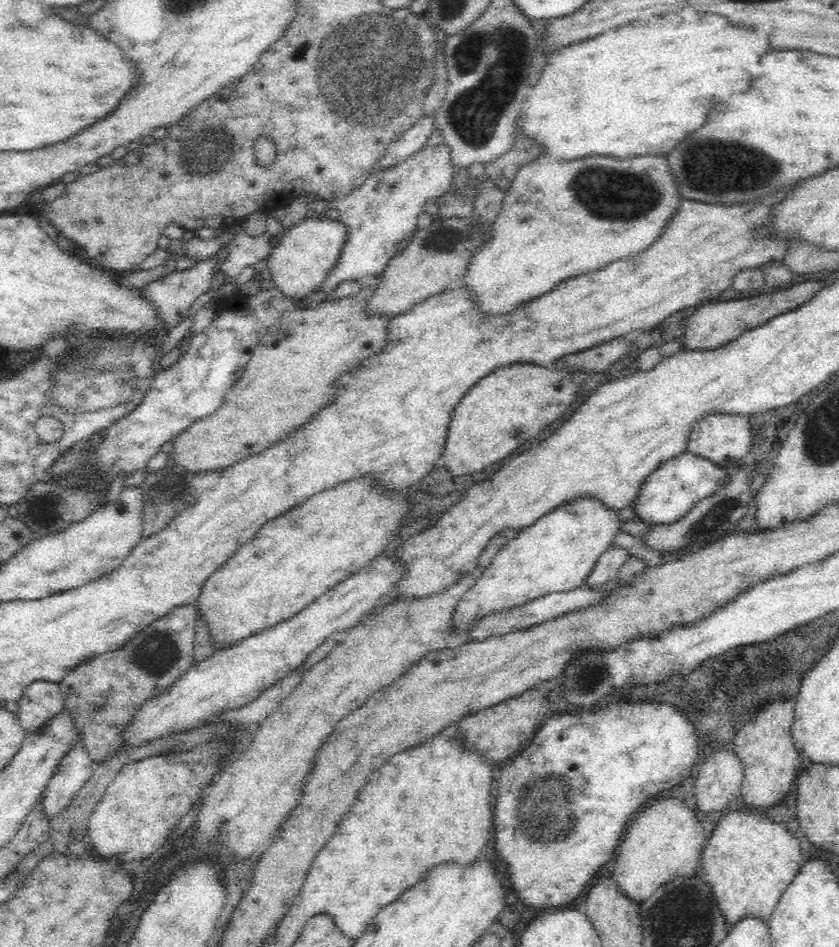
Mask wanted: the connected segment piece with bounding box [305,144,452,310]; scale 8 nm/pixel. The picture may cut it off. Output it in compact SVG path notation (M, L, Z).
M442 144L434 159L424 157L420 150L397 167L369 176L336 197L330 206L338 212L336 220L344 227L344 242L324 280L305 298L306 309L335 300L335 292L343 282L365 281L381 272L386 260L398 254L410 234L421 225L424 201L447 192L451 183L446 146Z

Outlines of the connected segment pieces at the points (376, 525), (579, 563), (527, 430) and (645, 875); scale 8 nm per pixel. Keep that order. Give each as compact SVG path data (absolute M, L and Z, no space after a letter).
M352 481L331 488L328 491L319 492L318 495L311 496L303 505L294 507L286 514L278 515L275 519L267 520L248 542L244 543L236 552L233 552L232 556L229 556L223 563L220 563L220 566L216 568L214 572L210 572L210 574L206 576L206 580L201 584L200 592L198 592L198 596L196 596L193 605L195 606L198 620L204 624L204 630L208 632L208 640L210 640L212 648L216 651L223 651L232 645L238 644L242 639L247 639L257 632L276 626L281 620L286 620L288 616L292 616L292 614L296 614L296 612L305 608L320 592L324 592L326 588L330 588L332 584L336 584L338 580L342 580L344 576L348 576L350 572L354 572L356 568L360 568L364 562L368 562L376 552L380 552L380 550L388 544L388 540L390 540L396 534L398 528L400 528L398 527L400 523L399 520L406 514L407 510L407 506L405 505L406 501L404 500L406 496L407 493L400 492L388 497L378 497L378 495L374 495L374 493L368 493L364 483Z
M593 492L576 494L558 502L526 526L518 526L518 534L492 557L483 575L465 593L458 604L455 618L464 622L456 628L466 630L468 622L494 607L508 607L536 598L546 592L560 592L585 587L589 572L596 566L600 555L615 542L622 530L620 508L610 506Z
M536 365L498 367L466 390L450 410L439 464L454 476L478 473L534 437L574 399L578 387L562 371Z
M658 796L644 810L637 810L630 822L621 829L614 844L612 874L620 888L634 900L644 900L660 882L672 874L692 872L703 844L706 832L696 816L699 808L690 808L684 796Z

